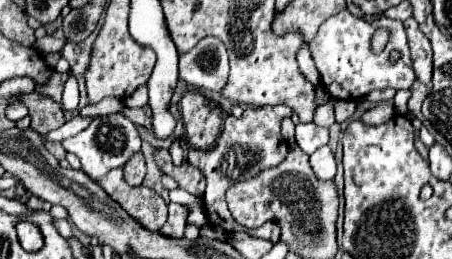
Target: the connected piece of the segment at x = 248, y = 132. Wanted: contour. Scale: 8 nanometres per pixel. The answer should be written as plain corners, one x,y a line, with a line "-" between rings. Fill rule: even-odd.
262,106
262,108
246,108
240,118
228,116
224,122
224,128
216,140
214,148
200,150
190,148
188,162
196,168
200,168
206,176
206,192
204,192
204,210
208,216
208,224
220,226
226,232
242,232
242,224
238,224
226,206
224,192
230,188
230,184
246,180
256,176
260,170
268,166
276,166
286,156
288,146
282,144
280,136
280,118
282,114
276,112
276,108

